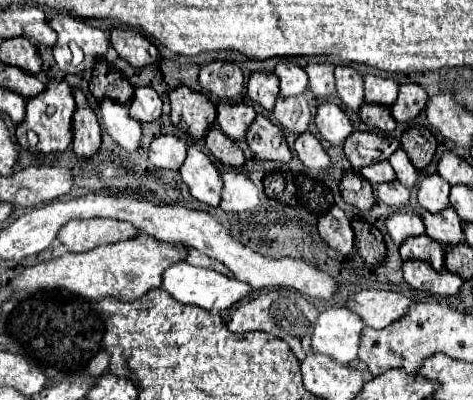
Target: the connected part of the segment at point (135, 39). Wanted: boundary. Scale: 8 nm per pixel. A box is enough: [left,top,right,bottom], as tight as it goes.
[110,28,160,68]

